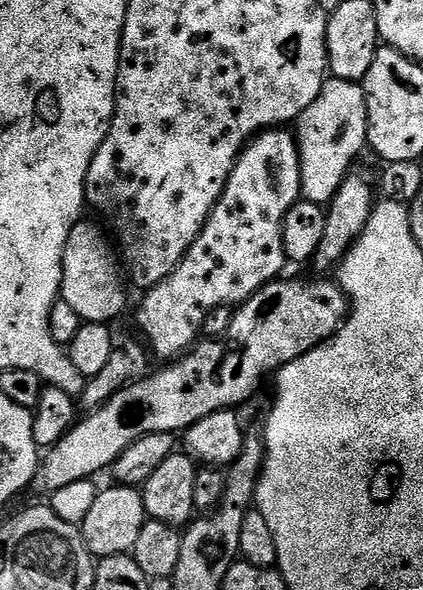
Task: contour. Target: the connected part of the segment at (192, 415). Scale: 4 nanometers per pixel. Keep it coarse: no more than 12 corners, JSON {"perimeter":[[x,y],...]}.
{"perimeter":[[277,278],[223,337],[85,414],[36,468],[50,497],[150,433],[239,408],[348,318],[339,282]]}

